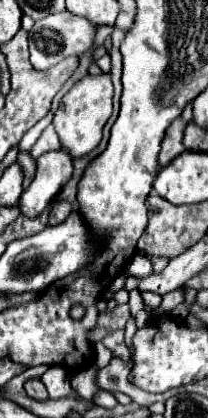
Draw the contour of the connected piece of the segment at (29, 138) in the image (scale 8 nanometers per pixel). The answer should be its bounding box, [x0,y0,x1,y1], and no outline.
[18,113,52,152]

